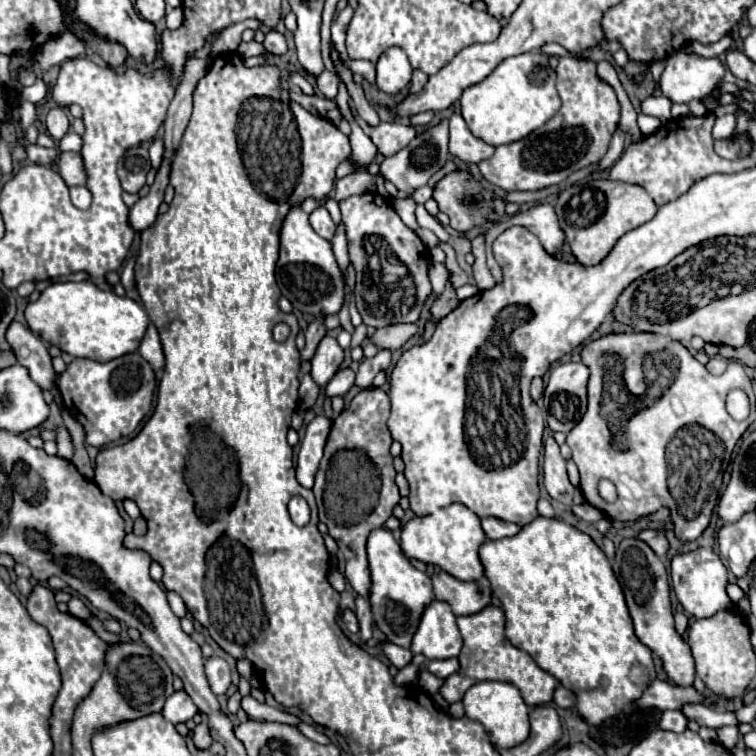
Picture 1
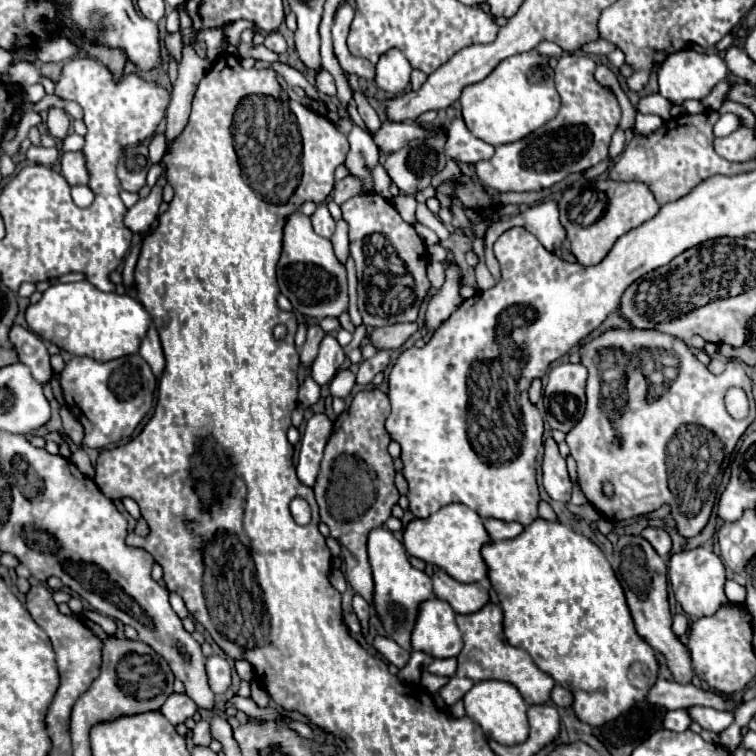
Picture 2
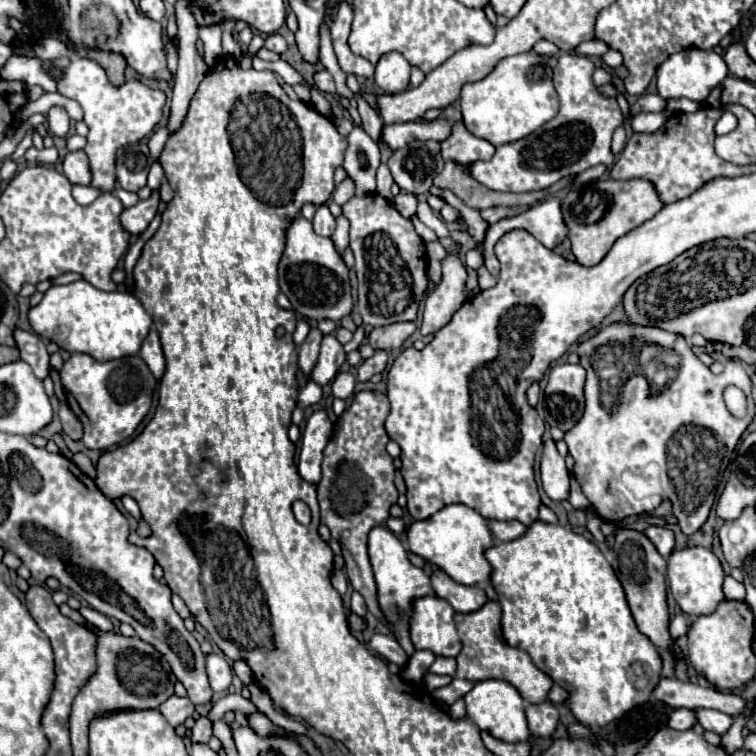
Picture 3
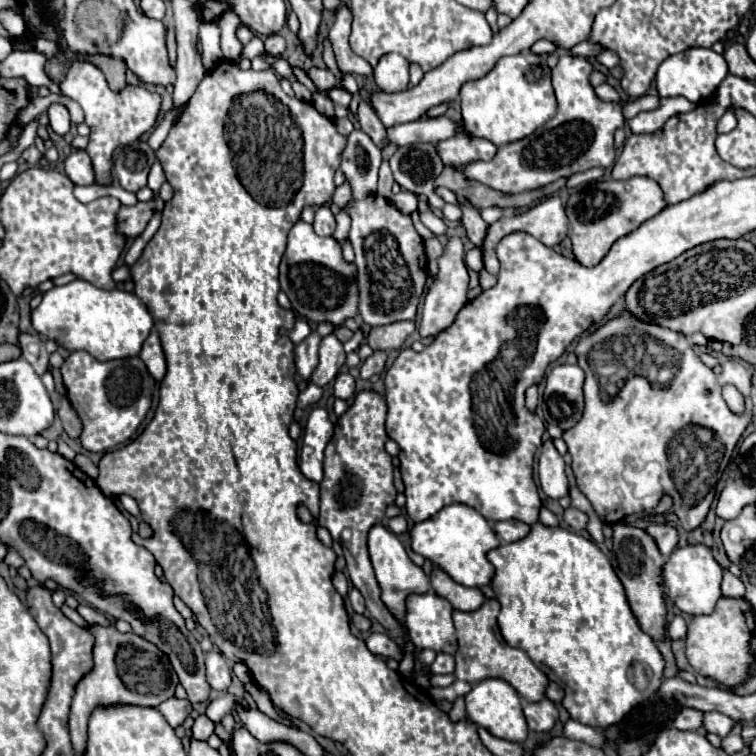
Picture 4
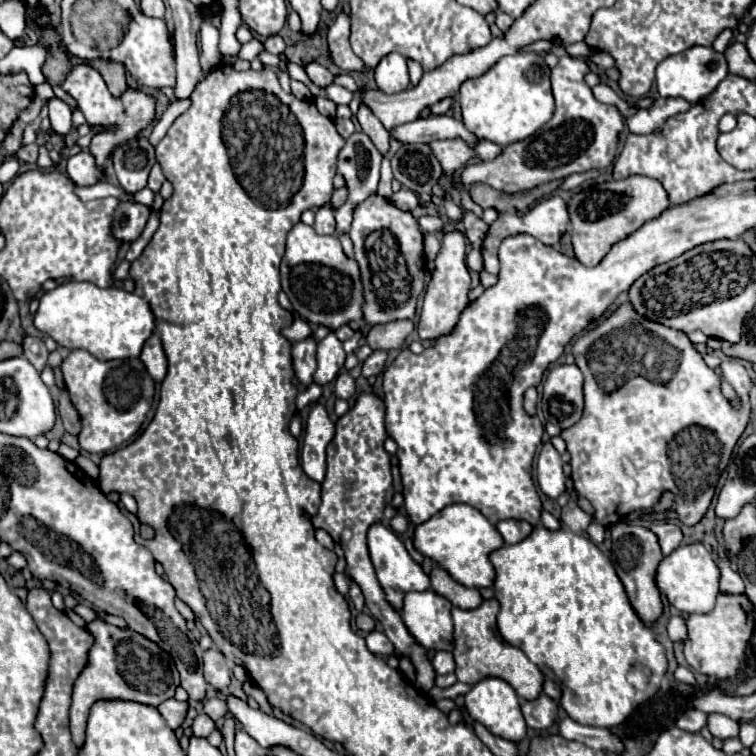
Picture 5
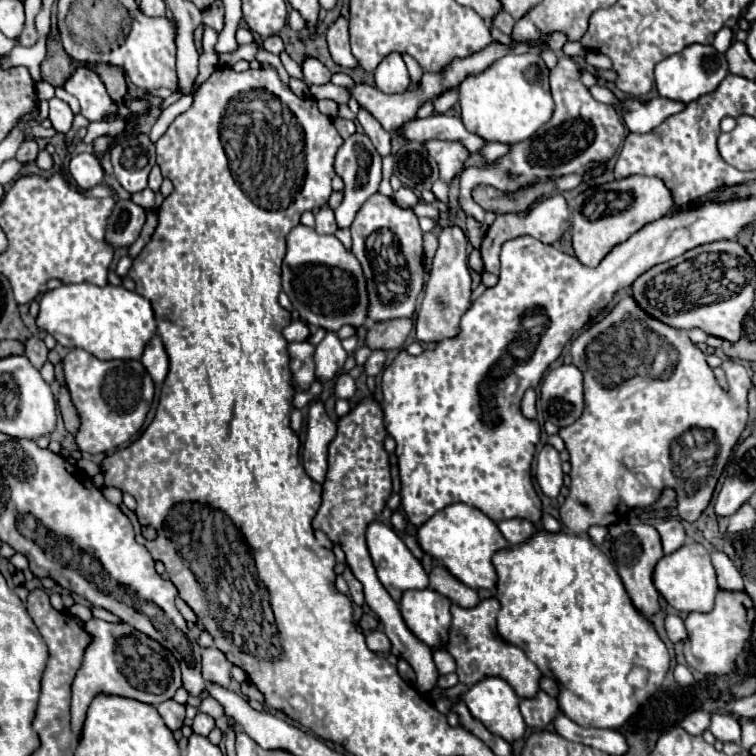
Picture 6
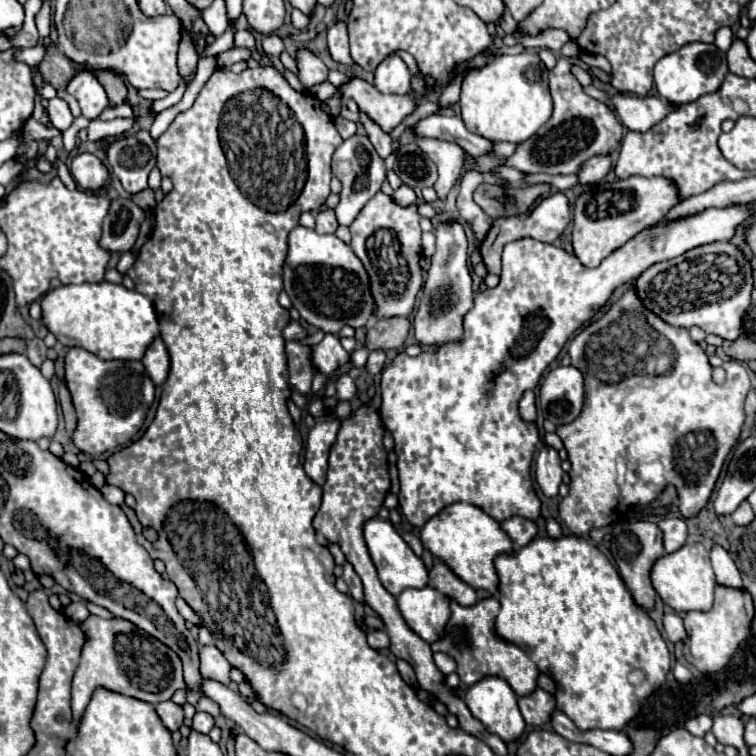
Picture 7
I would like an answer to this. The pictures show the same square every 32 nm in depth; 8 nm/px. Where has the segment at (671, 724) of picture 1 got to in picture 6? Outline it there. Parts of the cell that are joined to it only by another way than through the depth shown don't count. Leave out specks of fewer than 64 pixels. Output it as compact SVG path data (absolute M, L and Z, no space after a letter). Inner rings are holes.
M694 710L680 720L680 726L690 734L702 734L710 726L710 714L704 710Z

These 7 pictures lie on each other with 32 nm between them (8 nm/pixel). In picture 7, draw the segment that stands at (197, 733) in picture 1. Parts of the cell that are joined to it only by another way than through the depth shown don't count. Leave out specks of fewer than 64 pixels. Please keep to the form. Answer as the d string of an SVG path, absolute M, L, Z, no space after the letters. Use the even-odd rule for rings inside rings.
M196 712L192 730L200 732L200 734L208 734L212 728L214 728L214 718L210 714L206 714L206 712Z

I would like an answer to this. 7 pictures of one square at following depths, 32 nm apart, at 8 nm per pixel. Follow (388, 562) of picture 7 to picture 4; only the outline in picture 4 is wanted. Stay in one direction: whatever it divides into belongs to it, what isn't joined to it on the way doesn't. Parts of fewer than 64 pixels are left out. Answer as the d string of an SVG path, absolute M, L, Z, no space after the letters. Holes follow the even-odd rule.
M376 524L370 528L370 534L368 534L368 552L370 552L370 560L372 560L372 566L374 566L374 572L376 572L376 580L378 580L378 586L380 586L380 598L384 602L384 606L388 608L388 612L398 620L398 624L406 630L406 598L410 594L426 594L430 592L430 578L424 574L424 570L420 566L416 566L408 554L406 554L406 548L402 546L402 542L396 538L396 534L382 526L382 524Z

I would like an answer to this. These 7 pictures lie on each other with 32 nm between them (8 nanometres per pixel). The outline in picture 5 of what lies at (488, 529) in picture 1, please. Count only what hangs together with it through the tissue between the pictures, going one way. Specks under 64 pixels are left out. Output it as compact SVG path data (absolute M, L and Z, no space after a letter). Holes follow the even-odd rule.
M502 520L496 524L496 530L500 532L504 544L516 544L532 532L532 526L524 520Z

